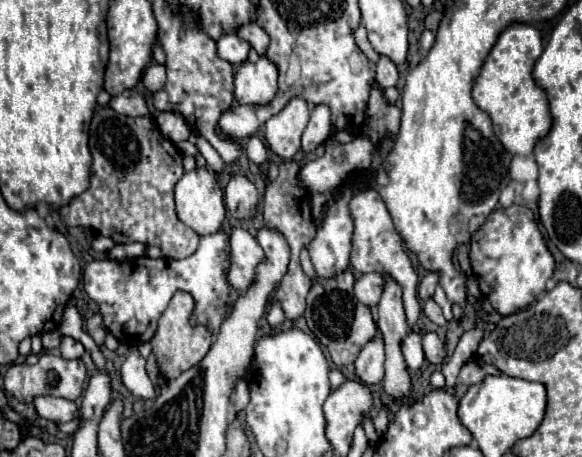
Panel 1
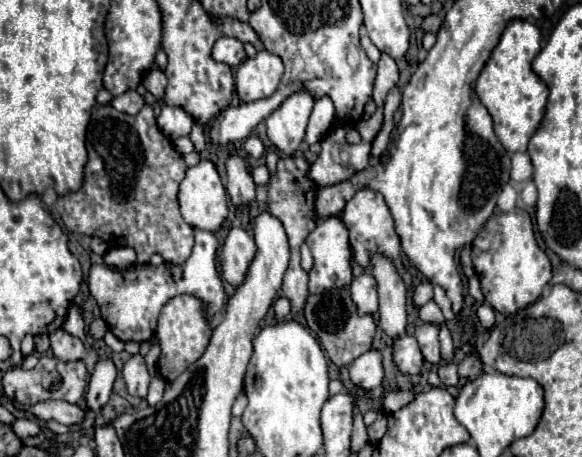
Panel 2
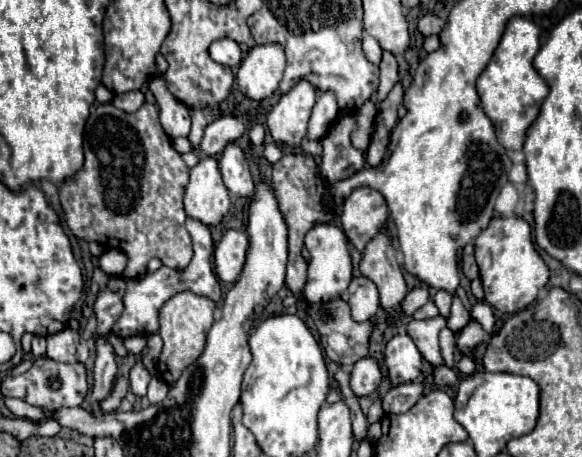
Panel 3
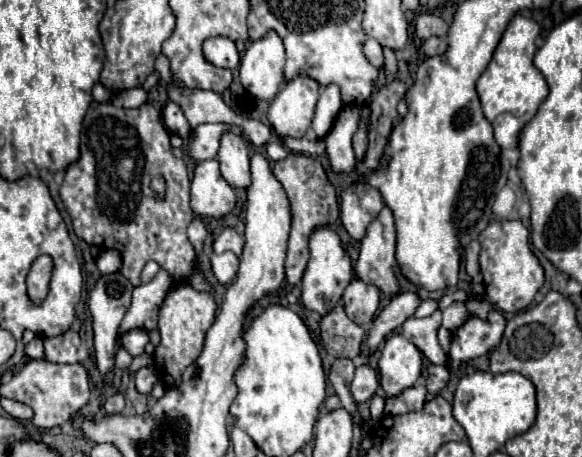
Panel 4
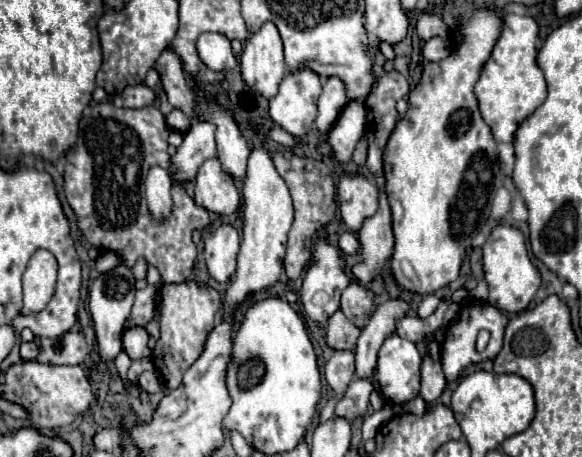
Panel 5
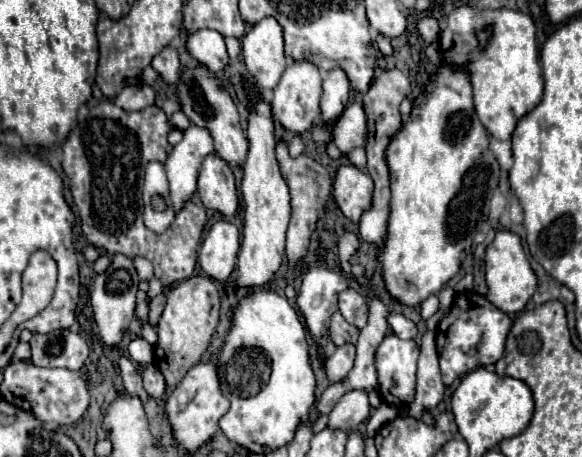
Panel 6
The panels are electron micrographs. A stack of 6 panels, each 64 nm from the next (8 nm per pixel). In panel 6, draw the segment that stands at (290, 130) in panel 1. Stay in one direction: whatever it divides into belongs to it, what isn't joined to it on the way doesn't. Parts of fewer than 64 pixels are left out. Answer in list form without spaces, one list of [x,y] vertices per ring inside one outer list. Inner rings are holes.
[[[294,60],[284,70],[278,86],[274,88],[272,98],[272,110],[274,118],[294,134],[304,134],[312,128],[316,118],[320,116],[320,96],[322,96],[322,76],[320,70],[314,64],[308,64],[308,60]]]

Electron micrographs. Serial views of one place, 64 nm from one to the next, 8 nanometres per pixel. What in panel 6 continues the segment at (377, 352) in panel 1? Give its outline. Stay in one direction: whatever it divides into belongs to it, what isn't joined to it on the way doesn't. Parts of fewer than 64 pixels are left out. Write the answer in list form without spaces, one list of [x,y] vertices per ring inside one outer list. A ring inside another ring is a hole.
[[[352,390],[340,398],[340,402],[328,414],[328,428],[350,432],[370,416],[368,394],[362,390]]]

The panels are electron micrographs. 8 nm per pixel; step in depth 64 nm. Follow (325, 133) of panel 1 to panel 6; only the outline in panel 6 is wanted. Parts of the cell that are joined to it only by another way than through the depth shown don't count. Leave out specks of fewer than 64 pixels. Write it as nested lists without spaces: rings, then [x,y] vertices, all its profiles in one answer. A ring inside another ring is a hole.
[[[332,68],[324,74],[324,94],[320,100],[324,124],[334,122],[350,100],[350,80],[342,68]]]

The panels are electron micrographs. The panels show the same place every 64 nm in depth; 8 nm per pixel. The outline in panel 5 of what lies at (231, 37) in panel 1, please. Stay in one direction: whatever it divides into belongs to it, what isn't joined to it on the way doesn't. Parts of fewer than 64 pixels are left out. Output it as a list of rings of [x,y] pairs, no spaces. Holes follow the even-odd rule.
[[[204,32],[196,40],[196,52],[200,60],[214,72],[236,68],[236,56],[232,54],[230,40],[216,32]]]

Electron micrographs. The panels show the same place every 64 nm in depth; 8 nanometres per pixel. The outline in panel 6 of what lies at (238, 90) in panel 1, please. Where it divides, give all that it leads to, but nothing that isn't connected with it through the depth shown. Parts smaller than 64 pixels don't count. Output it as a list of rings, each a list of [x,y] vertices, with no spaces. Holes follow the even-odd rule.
[[[266,16],[250,26],[242,38],[242,56],[256,86],[262,90],[274,90],[286,70],[284,38],[276,18]]]

